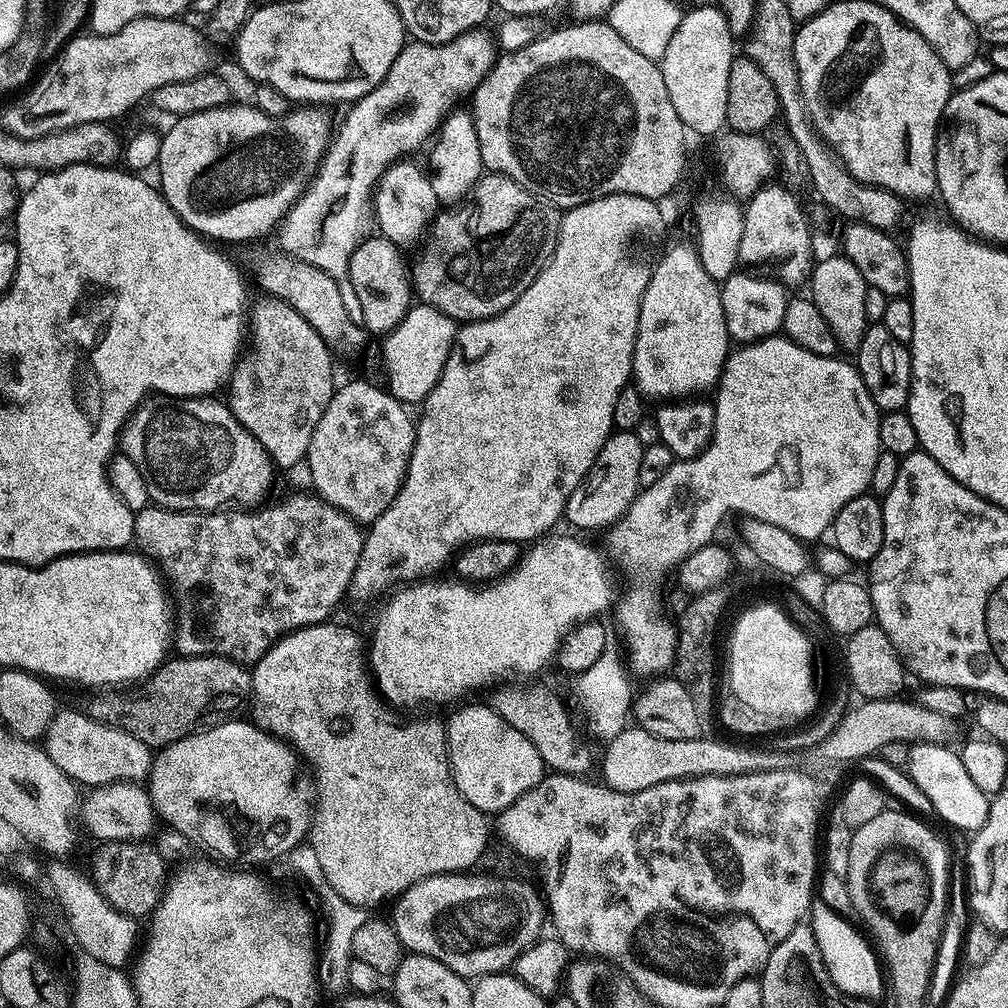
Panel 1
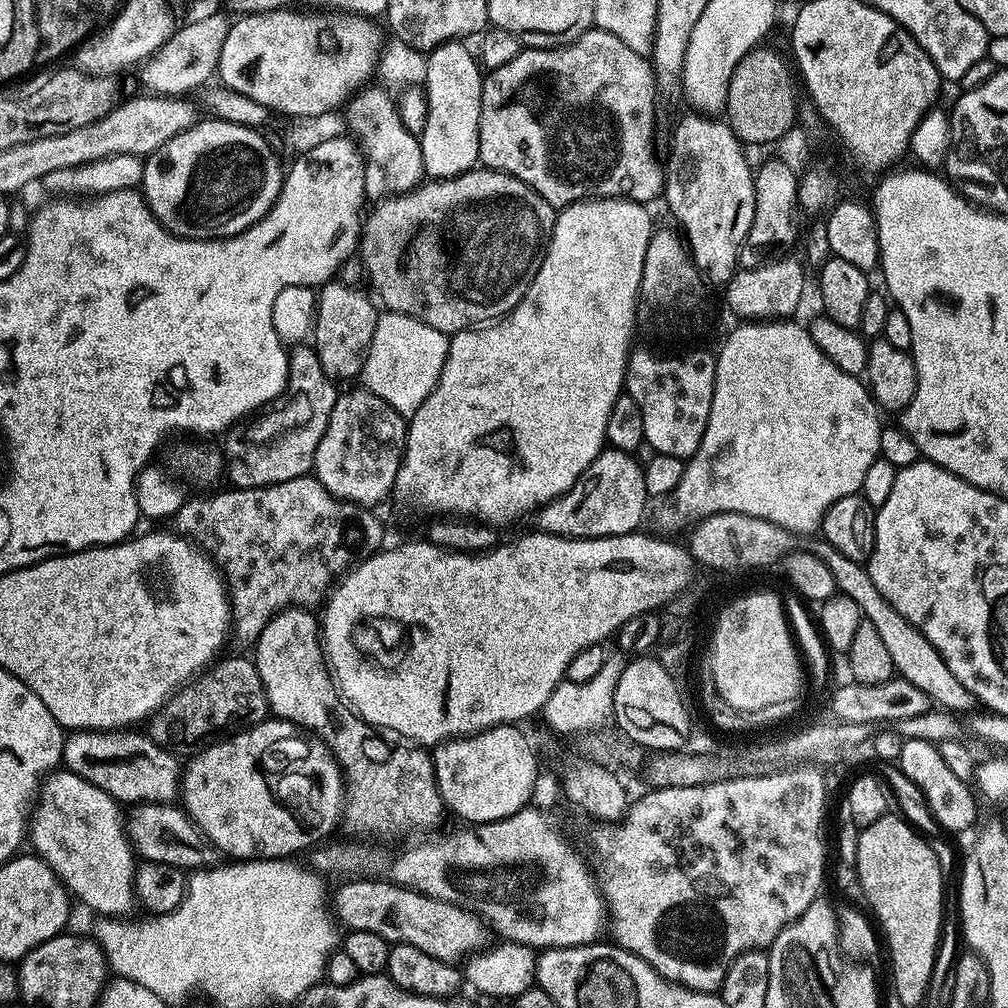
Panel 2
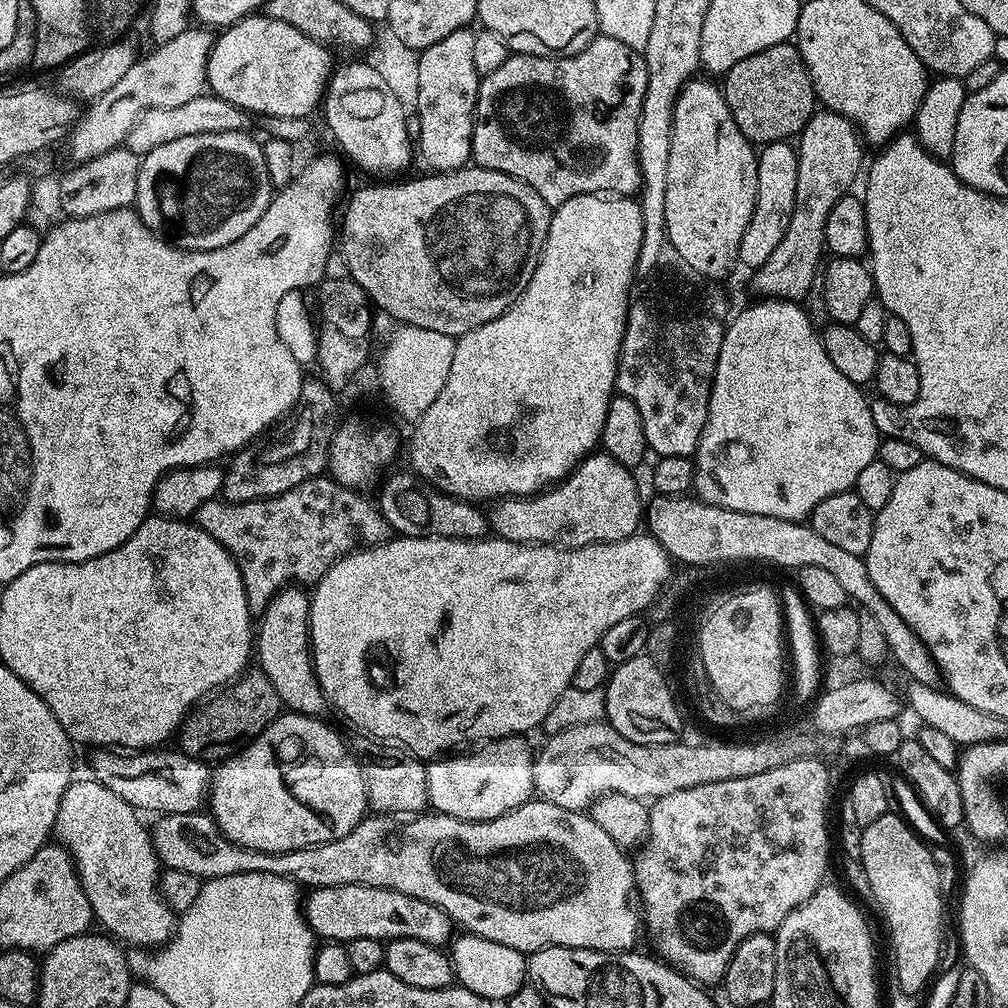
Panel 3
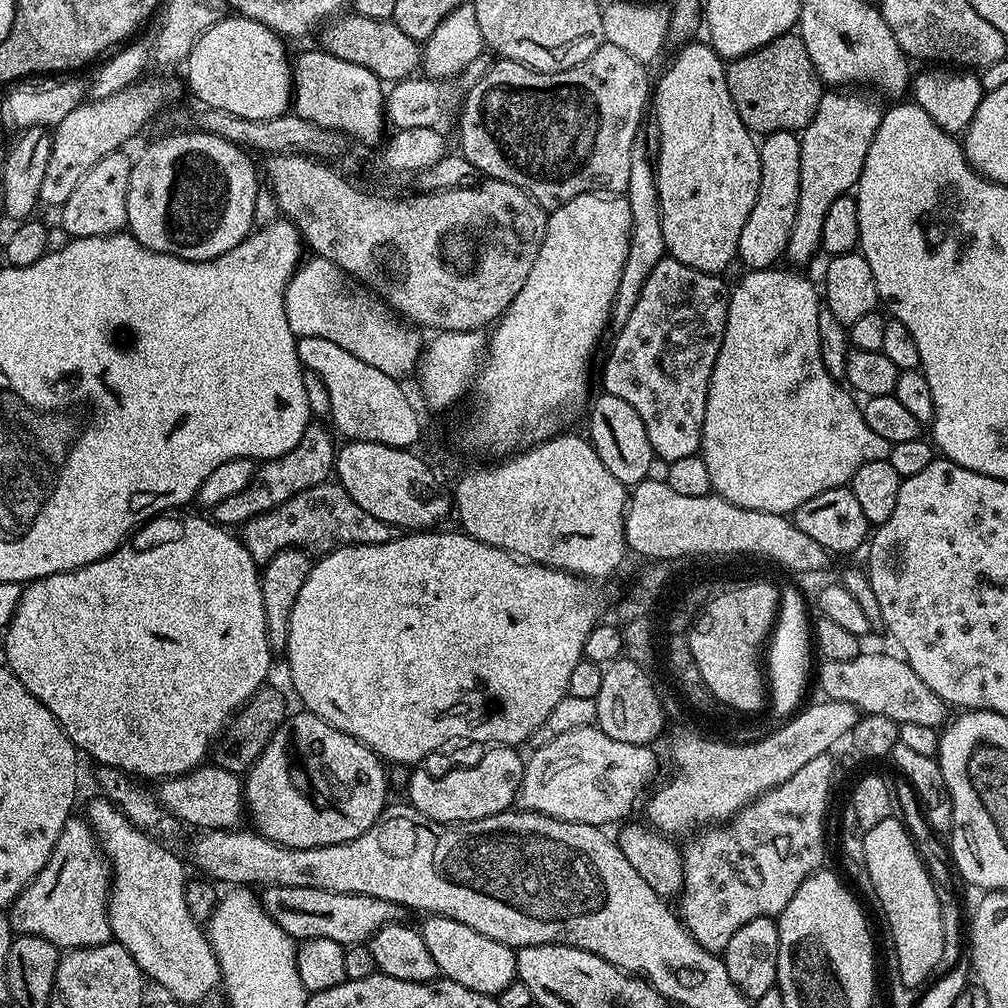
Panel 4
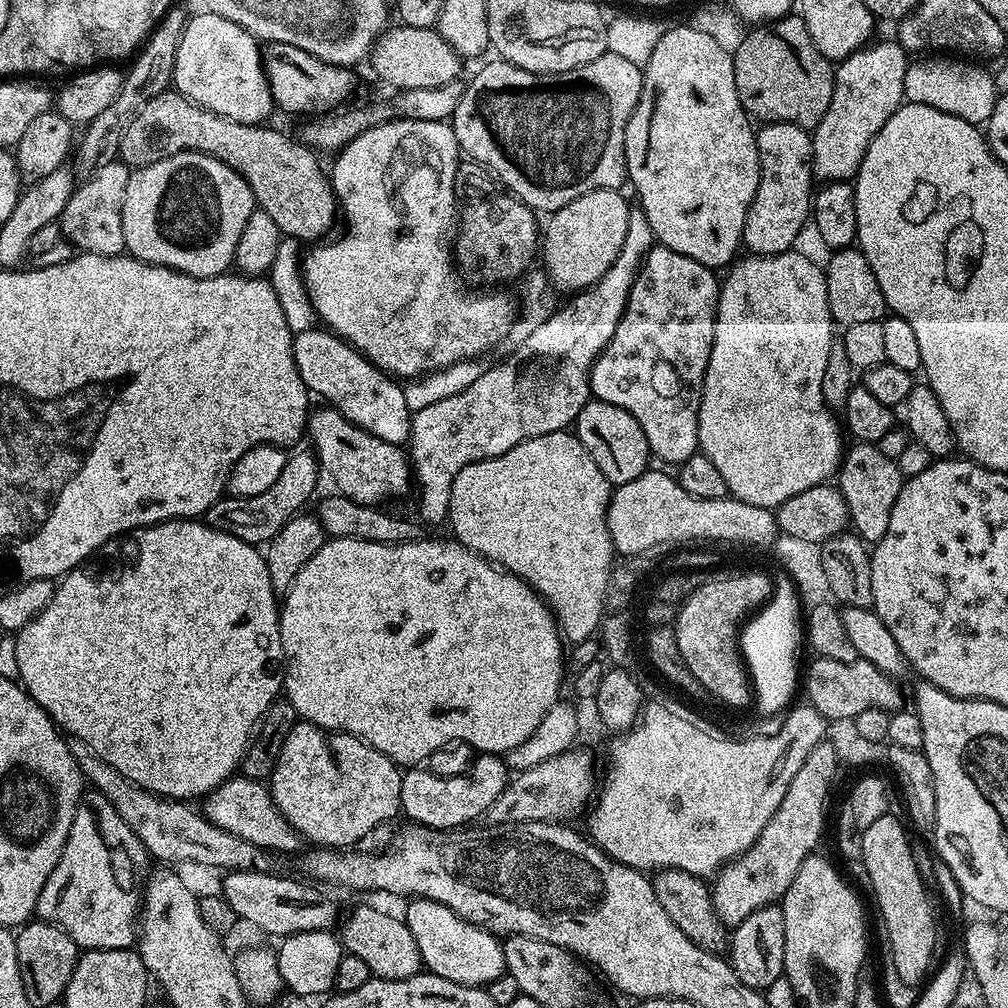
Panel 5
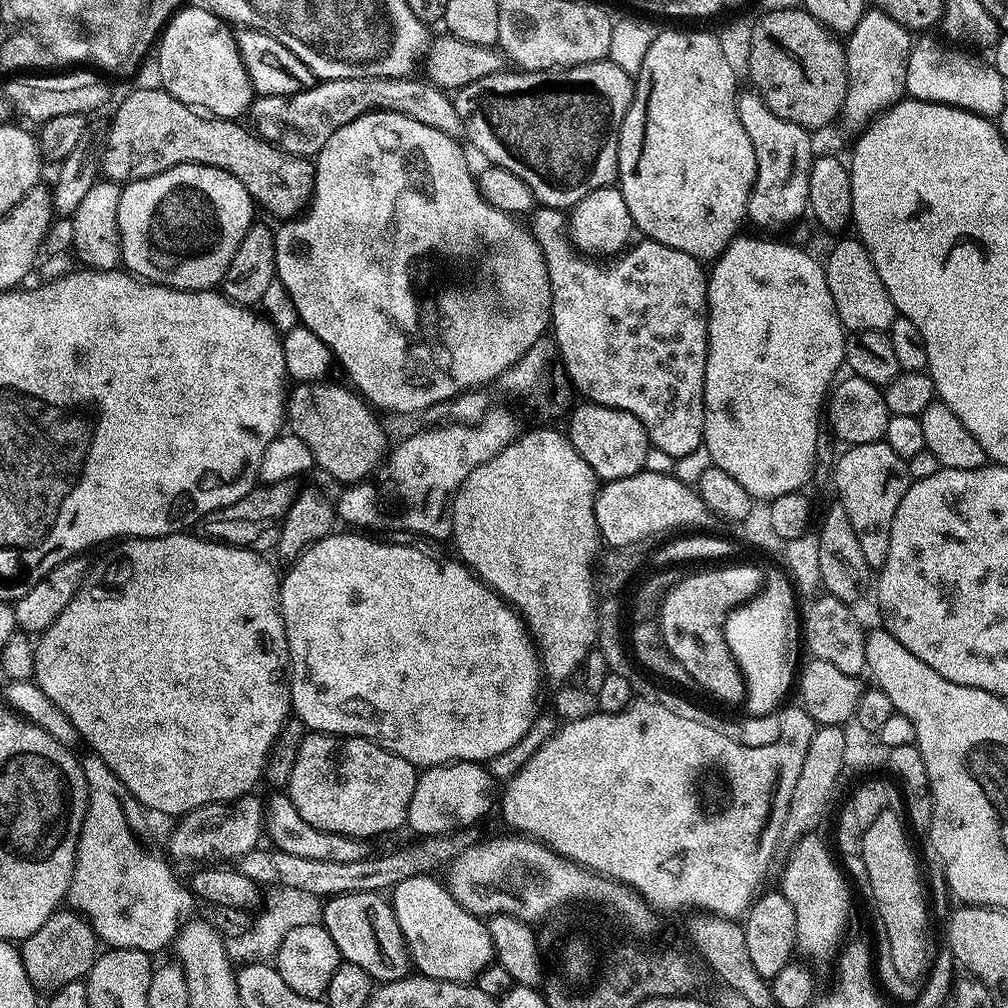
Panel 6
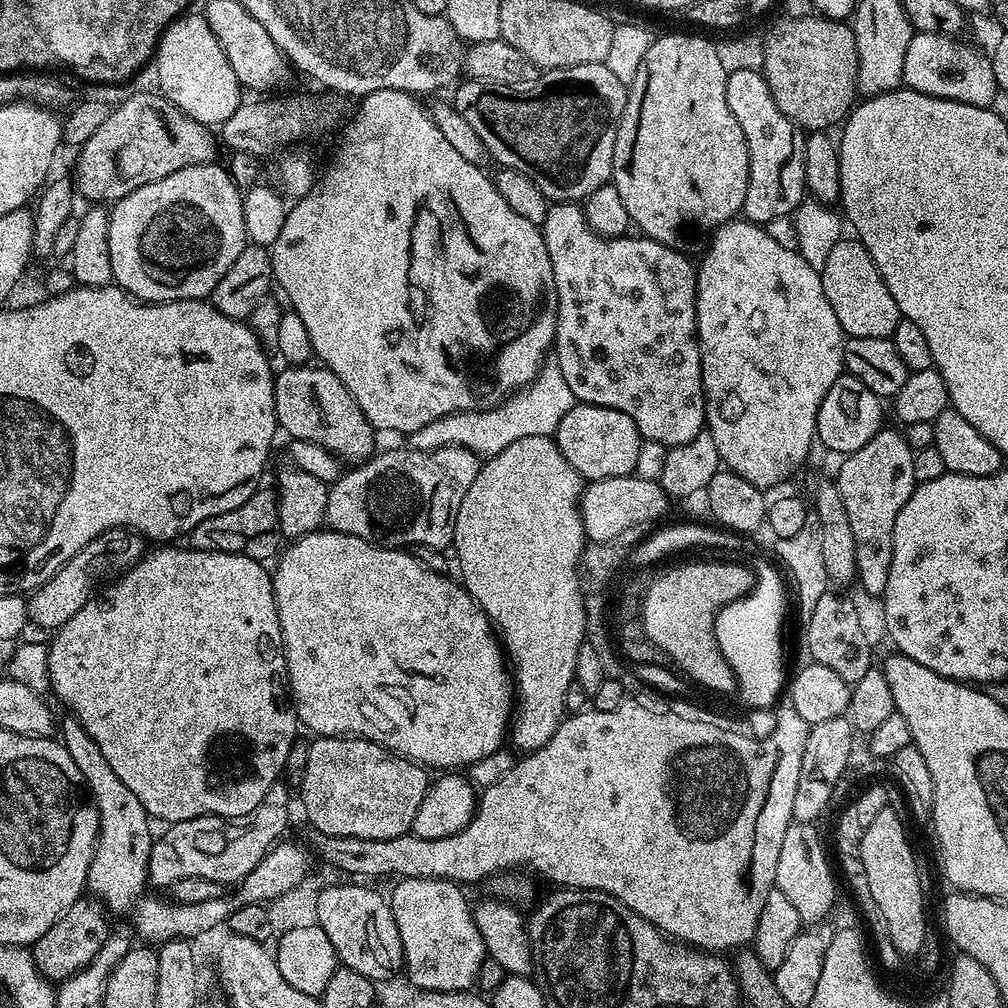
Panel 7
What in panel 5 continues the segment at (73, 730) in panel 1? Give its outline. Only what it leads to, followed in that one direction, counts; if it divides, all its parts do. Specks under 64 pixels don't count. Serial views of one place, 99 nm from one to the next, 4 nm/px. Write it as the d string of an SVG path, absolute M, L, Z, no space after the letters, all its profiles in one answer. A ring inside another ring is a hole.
M237 774L203 797L202 804L204 804L202 815L212 826L220 827L222 831L228 831L229 834L236 835L269 854L301 851L301 834L298 830L294 830L294 826L290 826L290 822L286 822L286 818L274 802L267 783Z

